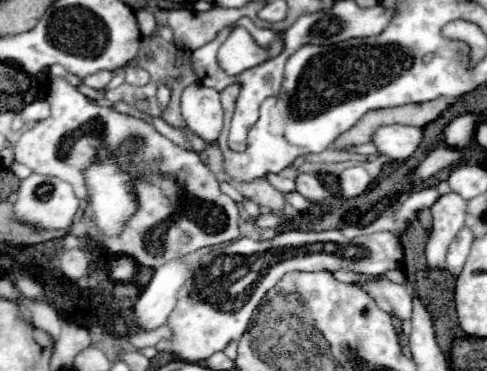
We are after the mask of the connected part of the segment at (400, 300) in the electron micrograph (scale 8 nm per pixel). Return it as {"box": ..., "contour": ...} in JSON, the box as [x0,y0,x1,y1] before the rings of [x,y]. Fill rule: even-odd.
{"box":[362,280,412,320],"contour":[[[378,280],[378,282],[372,282],[372,284],[366,284],[362,286],[366,288],[366,292],[376,300],[376,304],[400,318],[400,320],[410,320],[412,318],[412,292],[408,286],[400,286],[400,284],[392,284],[388,280]]]}

